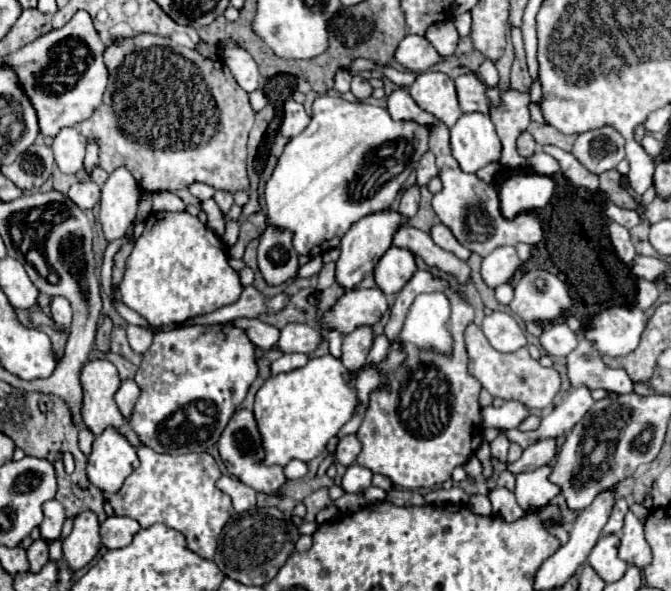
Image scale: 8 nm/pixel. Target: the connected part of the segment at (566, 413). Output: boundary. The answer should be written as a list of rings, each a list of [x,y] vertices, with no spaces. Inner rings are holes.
[[[573,388],[563,398],[555,410],[541,420],[541,426],[533,432],[521,432],[517,428],[513,430],[499,430],[499,428],[487,428],[487,442],[493,442],[497,436],[507,436],[509,442],[517,442],[521,448],[527,448],[529,444],[535,444],[543,438],[559,438],[567,434],[583,416],[589,412],[589,408],[595,404],[589,388]]]

